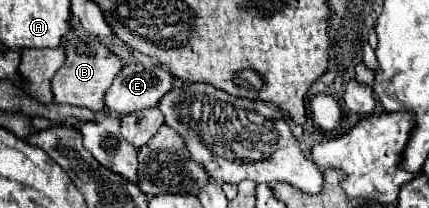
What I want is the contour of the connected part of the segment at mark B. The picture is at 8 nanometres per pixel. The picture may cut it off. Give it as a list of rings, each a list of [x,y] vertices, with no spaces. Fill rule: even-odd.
[[[80,34],[80,36],[84,36],[84,50],[80,52],[80,46],[76,46],[74,42],[66,44],[66,48],[64,48],[66,60],[52,78],[52,94],[58,104],[86,106],[92,112],[100,112],[100,110],[104,110],[102,96],[104,96],[106,88],[110,88],[114,76],[122,70],[122,62],[96,36],[86,36],[86,34]]]

